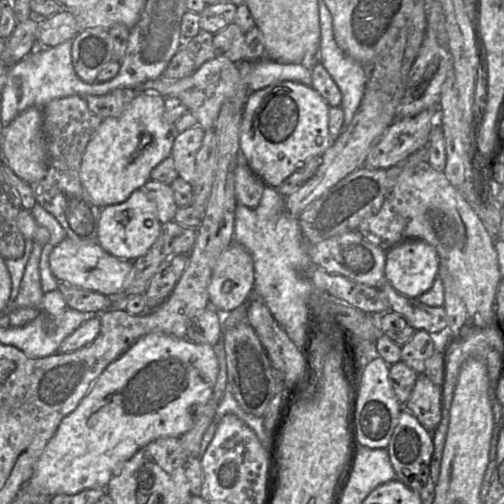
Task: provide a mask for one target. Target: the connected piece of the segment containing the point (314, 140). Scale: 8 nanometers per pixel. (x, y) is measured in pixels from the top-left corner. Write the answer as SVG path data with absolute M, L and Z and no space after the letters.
M276 82L250 92L239 128L239 152L264 184L277 188L306 161L321 158L331 146L328 112L329 105L322 96L312 86L298 82Z

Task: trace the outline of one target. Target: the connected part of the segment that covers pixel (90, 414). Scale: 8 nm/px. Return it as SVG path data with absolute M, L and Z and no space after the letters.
M153 332L141 337L121 356L111 362L98 376L90 390L82 398L75 410L66 415L60 422L54 436L47 443L43 453L37 461L34 474L29 479L29 488L43 496L54 497L59 494L74 495L91 488L106 488L112 476L143 446L161 437L179 437L186 433L195 424L194 409L196 406L205 405L213 396L219 372L218 359L214 346L197 344L187 338L178 338L172 335Z

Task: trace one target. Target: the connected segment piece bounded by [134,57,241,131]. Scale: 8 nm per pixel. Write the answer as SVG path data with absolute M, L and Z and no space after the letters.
M216 57L205 62L200 68L196 69L191 75L180 80L168 80L163 77L156 80L148 80L137 88L137 93L157 93L163 98L175 97L187 107L195 118L198 125L204 131L214 129L220 109L223 103L233 96L237 86L241 81L241 74L238 65L227 58Z

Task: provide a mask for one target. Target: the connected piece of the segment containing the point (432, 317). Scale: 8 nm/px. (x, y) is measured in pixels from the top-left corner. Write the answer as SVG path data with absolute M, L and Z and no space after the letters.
M388 281L379 289L389 303L389 310L407 319L415 331L423 330L430 334L442 331L447 326L444 307L430 307L417 298L410 298L396 291Z

